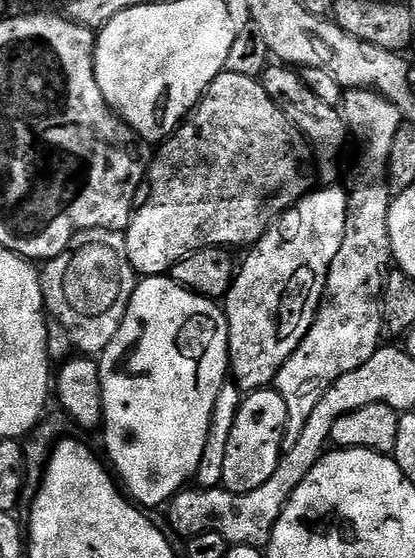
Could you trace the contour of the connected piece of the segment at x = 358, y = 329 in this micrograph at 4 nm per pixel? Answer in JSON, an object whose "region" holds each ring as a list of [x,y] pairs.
{"region":[[[365,190],[355,196],[355,200],[348,200],[345,239],[341,244],[341,252],[331,265],[331,271],[327,274],[327,289],[323,291],[323,300],[319,303],[319,311],[315,313],[313,324],[309,332],[301,340],[301,344],[285,360],[275,377],[274,385],[279,394],[285,400],[287,409],[287,431],[283,437],[284,447],[297,444],[301,436],[301,428],[305,428],[305,420],[317,408],[317,400],[325,396],[327,389],[339,379],[345,376],[345,372],[353,372],[353,368],[361,368],[369,356],[379,349],[383,333],[383,312],[380,302],[383,296],[383,284],[385,281],[386,264],[392,259],[391,241],[388,236],[388,208],[391,206],[391,194],[377,194],[377,190]]]}

